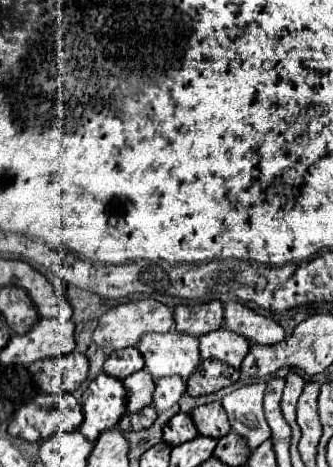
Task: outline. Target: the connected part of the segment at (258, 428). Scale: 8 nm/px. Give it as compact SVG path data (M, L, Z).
M265 382L241 386L235 392L223 396L221 400L233 432L241 434L251 450L255 450L261 442L271 438L271 428L267 426L263 414L265 386Z

